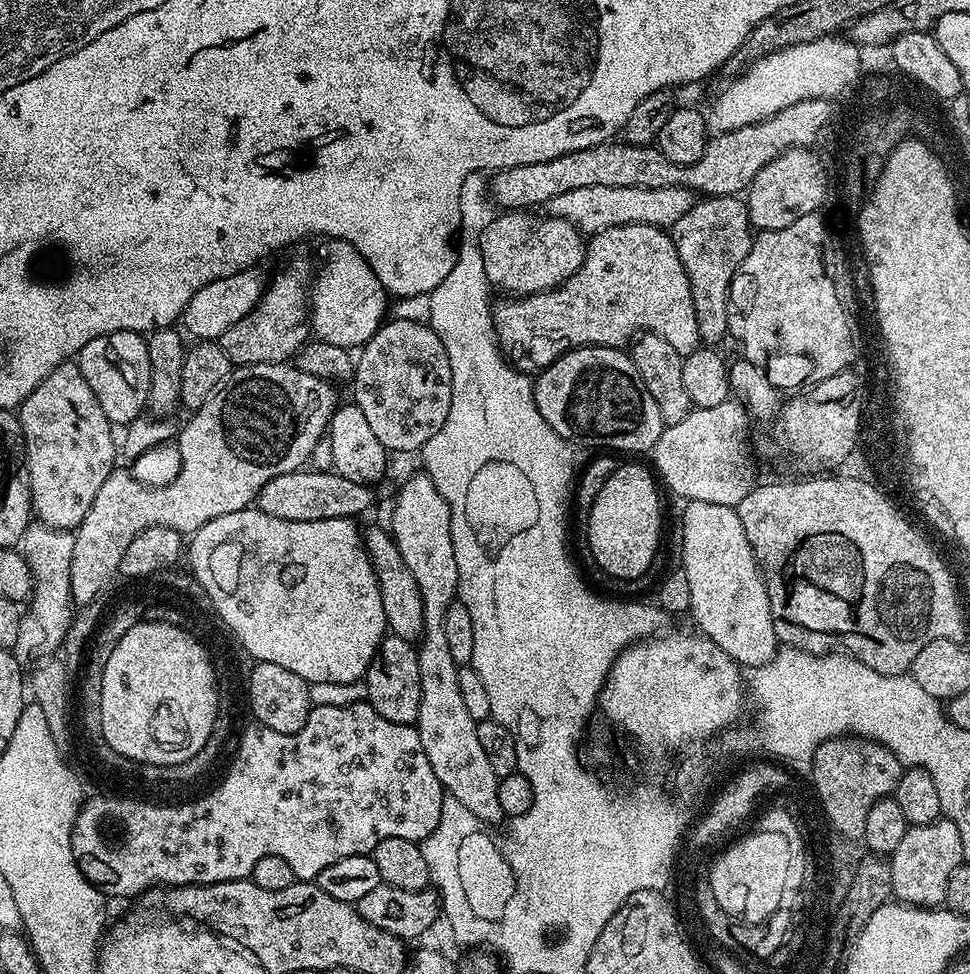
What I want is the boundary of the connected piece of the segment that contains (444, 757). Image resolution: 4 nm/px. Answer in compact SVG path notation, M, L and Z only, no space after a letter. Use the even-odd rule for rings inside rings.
M426 474L412 476L400 488L396 496L396 504L391 505L392 523L390 531L396 540L398 550L402 550L402 558L406 558L406 566L410 566L410 574L414 574L414 582L418 582L418 590L422 594L422 614L424 615L424 635L418 641L418 674L422 682L422 702L418 710L415 728L420 735L422 750L426 750L426 758L430 758L430 767L438 774L438 782L445 793L455 803L461 804L474 818L478 818L486 826L496 826L499 820L505 819L502 806L498 803L498 782L500 777L494 774L490 761L486 759L482 745L478 743L477 721L470 718L466 705L462 703L462 694L458 690L458 665L450 655L450 645L446 642L446 633L442 626L442 618L446 618L446 610L457 599L460 591L460 575L458 562L454 562L454 538L452 537L452 515L450 506L442 494L438 494L438 486Z

